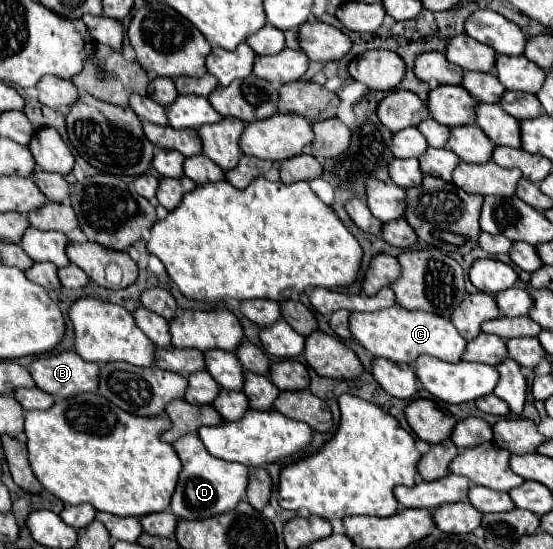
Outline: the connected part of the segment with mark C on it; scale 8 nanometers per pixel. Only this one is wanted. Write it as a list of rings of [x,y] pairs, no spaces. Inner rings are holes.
[[[400,305],[390,307],[388,311],[376,313],[352,313],[350,315],[350,331],[358,343],[364,345],[374,357],[384,357],[394,363],[412,365],[420,355],[432,355],[442,361],[456,363],[462,359],[466,349],[466,341],[460,337],[450,319],[444,319],[426,311],[406,311]]]

